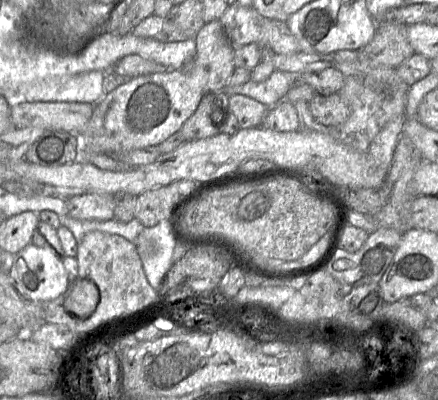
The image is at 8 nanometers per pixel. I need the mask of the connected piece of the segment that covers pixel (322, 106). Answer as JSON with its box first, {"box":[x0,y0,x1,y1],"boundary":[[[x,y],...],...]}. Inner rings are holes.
{"box":[308,92,350,127],"boundary":[[[339,92],[330,95],[316,93],[308,105],[316,120],[326,127],[343,124],[350,116],[350,109]]]}

